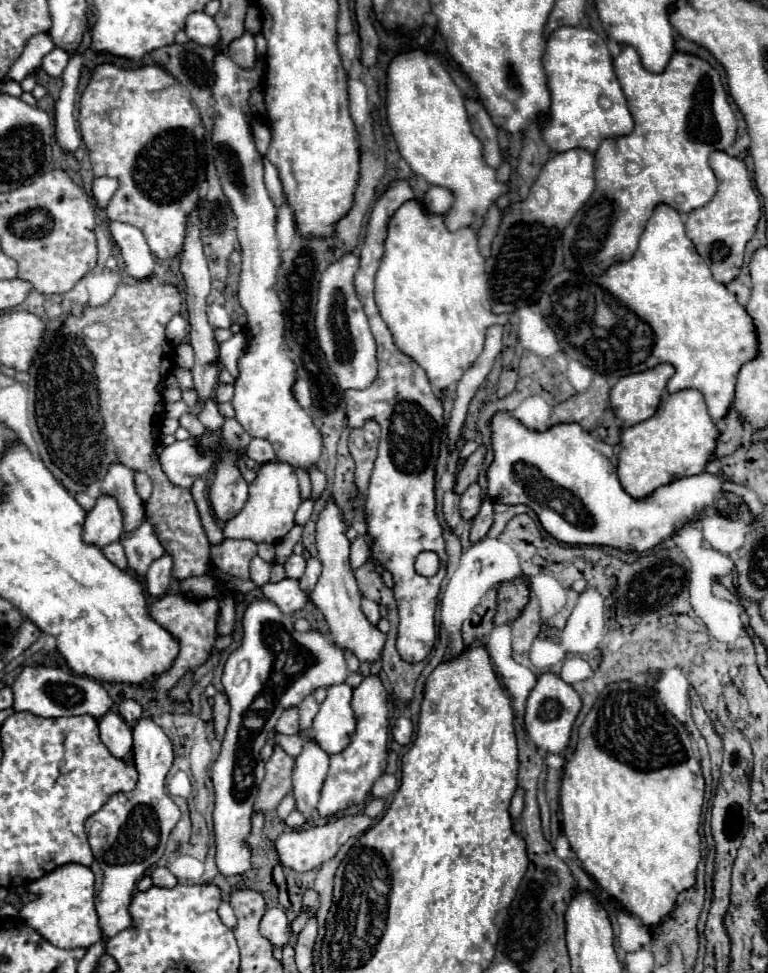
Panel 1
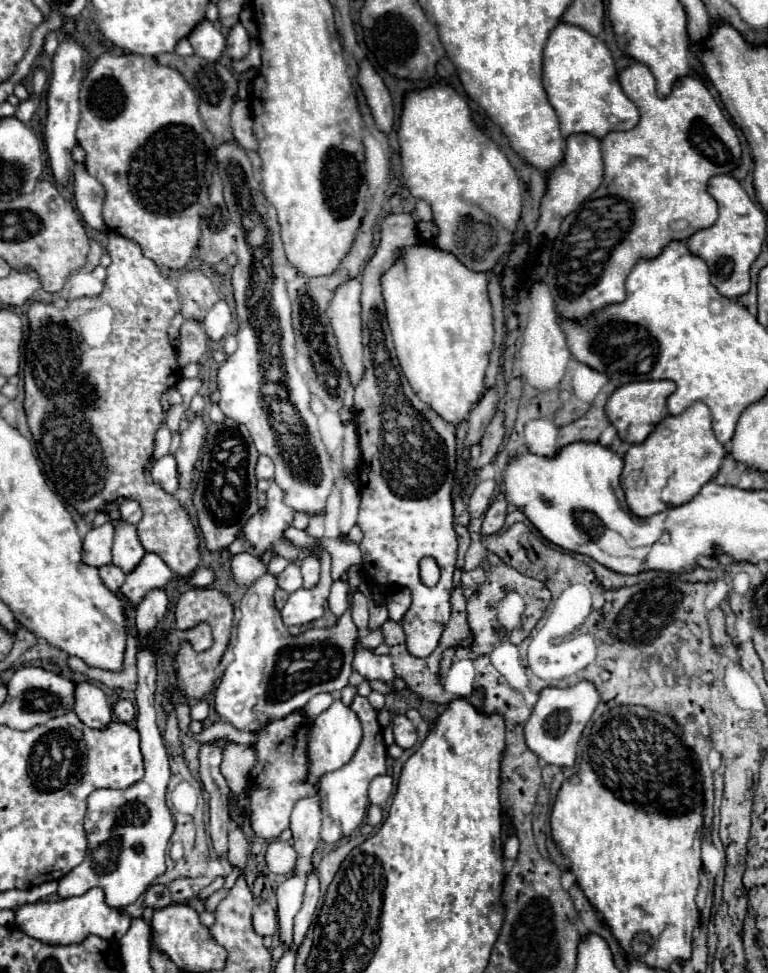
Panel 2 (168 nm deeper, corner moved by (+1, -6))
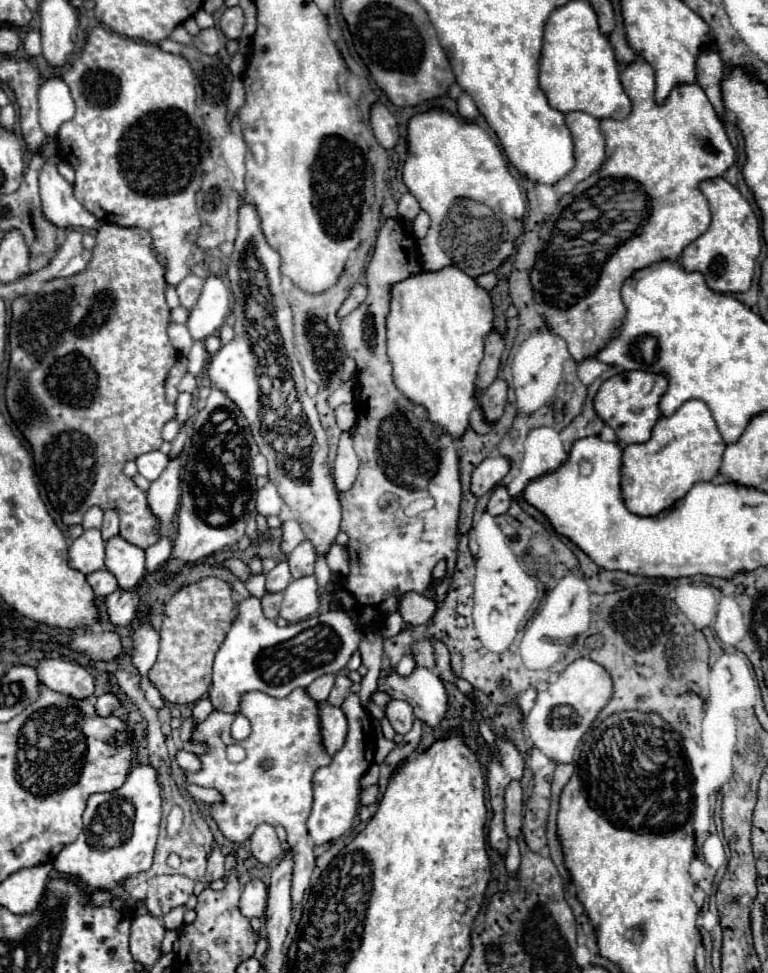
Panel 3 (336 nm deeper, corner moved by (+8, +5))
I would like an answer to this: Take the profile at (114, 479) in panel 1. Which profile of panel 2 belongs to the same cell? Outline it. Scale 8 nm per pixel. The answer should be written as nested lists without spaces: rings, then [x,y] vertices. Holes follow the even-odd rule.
[[[109,502],[105,504],[105,516],[115,524],[115,542],[113,542],[113,564],[117,564],[123,572],[131,572],[145,554],[145,548],[139,542],[137,526],[125,524],[119,514],[121,504]]]

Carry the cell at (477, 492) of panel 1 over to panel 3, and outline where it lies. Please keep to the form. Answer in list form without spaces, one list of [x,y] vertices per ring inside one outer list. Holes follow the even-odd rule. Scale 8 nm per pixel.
[[[486,457],[486,461],[482,461],[474,473],[472,473],[472,493],[476,497],[492,491],[502,477],[510,471],[512,463],[508,457]]]

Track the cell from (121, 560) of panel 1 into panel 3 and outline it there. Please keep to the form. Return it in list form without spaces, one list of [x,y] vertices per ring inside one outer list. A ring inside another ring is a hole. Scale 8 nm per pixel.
[[[106,569],[88,575],[86,581],[92,587],[96,597],[108,597],[110,593],[114,593],[114,589],[118,589],[118,583],[114,581],[114,575],[110,571],[106,571]]]

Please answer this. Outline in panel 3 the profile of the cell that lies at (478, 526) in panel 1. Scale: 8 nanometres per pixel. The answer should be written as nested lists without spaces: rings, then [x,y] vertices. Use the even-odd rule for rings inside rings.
[[[496,487],[496,489],[492,491],[492,497],[490,497],[490,503],[488,503],[486,511],[488,511],[490,515],[502,515],[502,513],[508,511],[510,503],[512,503],[512,501],[510,501],[510,495],[508,495],[506,487]]]

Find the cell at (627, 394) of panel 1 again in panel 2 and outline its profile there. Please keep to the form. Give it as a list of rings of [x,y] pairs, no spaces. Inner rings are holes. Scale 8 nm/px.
[[[647,380],[647,382],[623,384],[607,400],[605,414],[613,426],[617,424],[617,432],[623,442],[639,444],[651,434],[651,430],[657,426],[657,422],[667,416],[665,402],[667,402],[669,394],[673,394],[673,392],[675,392],[675,384],[671,380]]]

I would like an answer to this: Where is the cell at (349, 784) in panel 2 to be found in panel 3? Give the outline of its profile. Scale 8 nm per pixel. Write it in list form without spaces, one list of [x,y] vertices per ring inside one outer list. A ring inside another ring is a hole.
[[[350,693],[348,699],[342,703],[342,711],[348,719],[348,737],[344,747],[334,755],[332,763],[328,767],[320,767],[314,773],[314,805],[312,813],[308,817],[308,835],[312,837],[314,845],[326,845],[338,837],[342,837],[354,823],[354,817],[358,813],[358,801],[360,801],[360,777],[366,773],[366,769],[372,765],[374,759],[374,731],[372,721],[366,713],[366,709],[360,705],[358,695]]]

